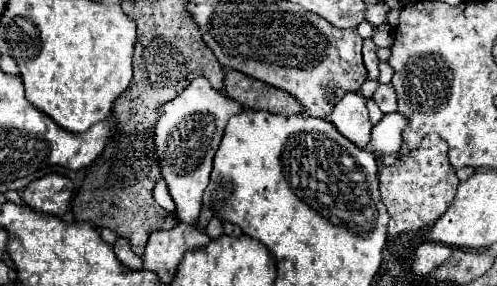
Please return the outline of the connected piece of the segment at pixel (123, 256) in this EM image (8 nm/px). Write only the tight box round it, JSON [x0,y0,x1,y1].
[114,238,142,270]

